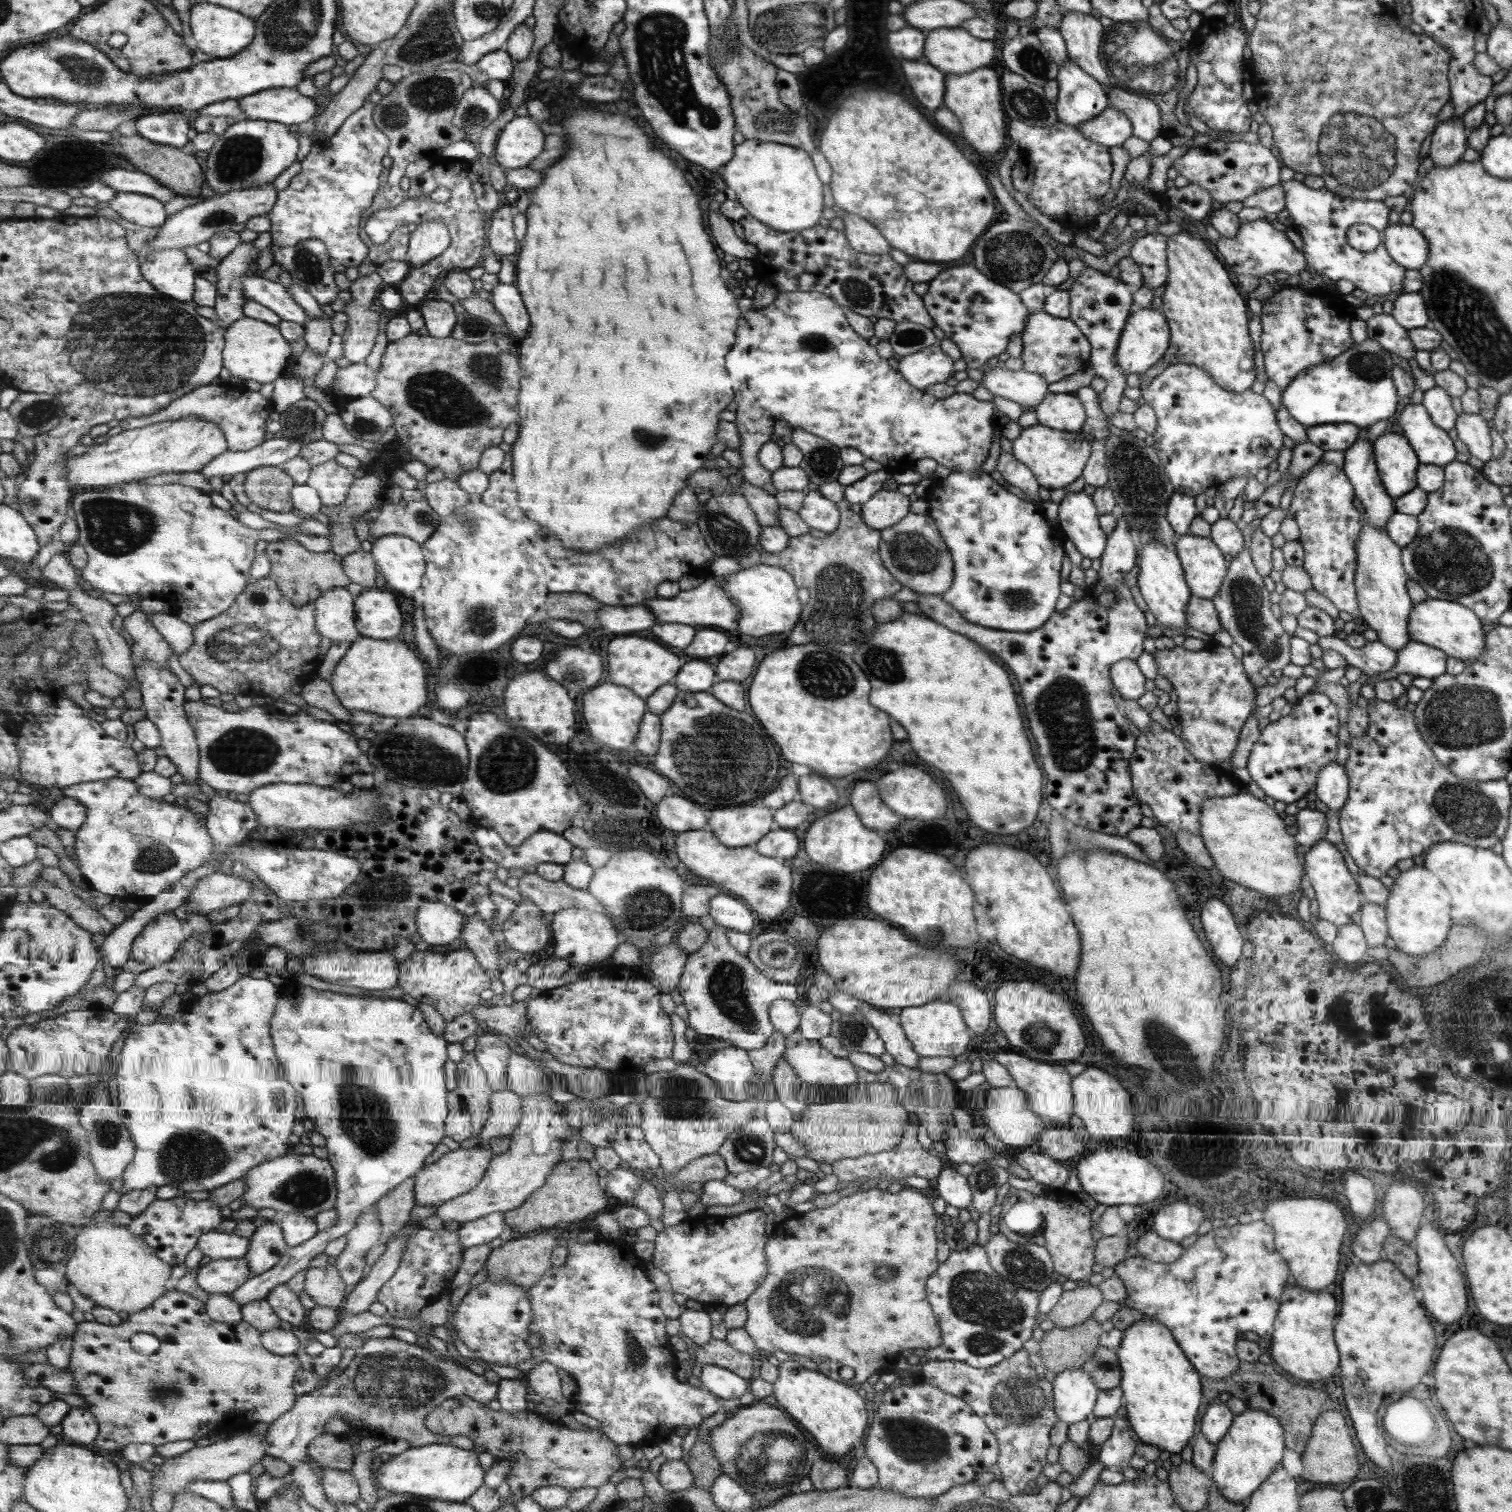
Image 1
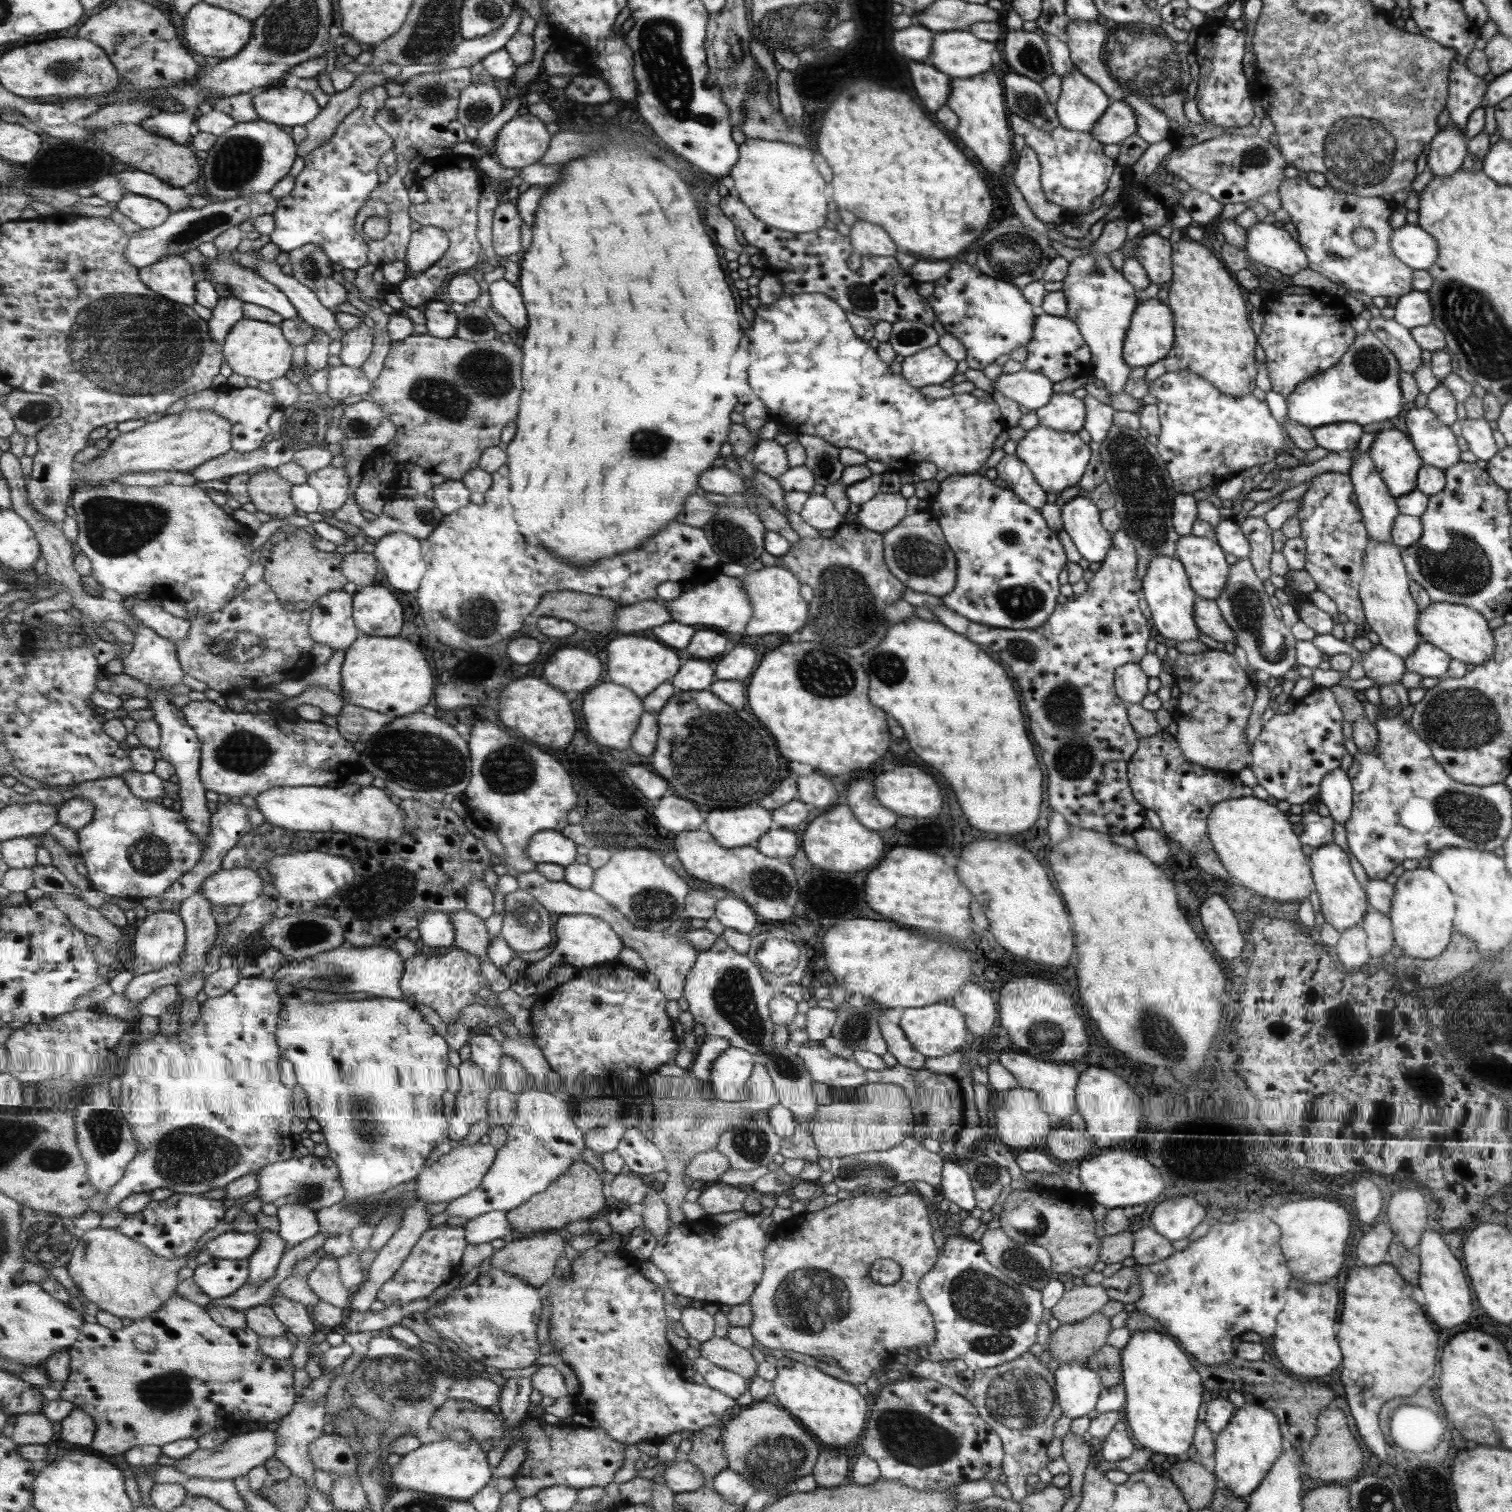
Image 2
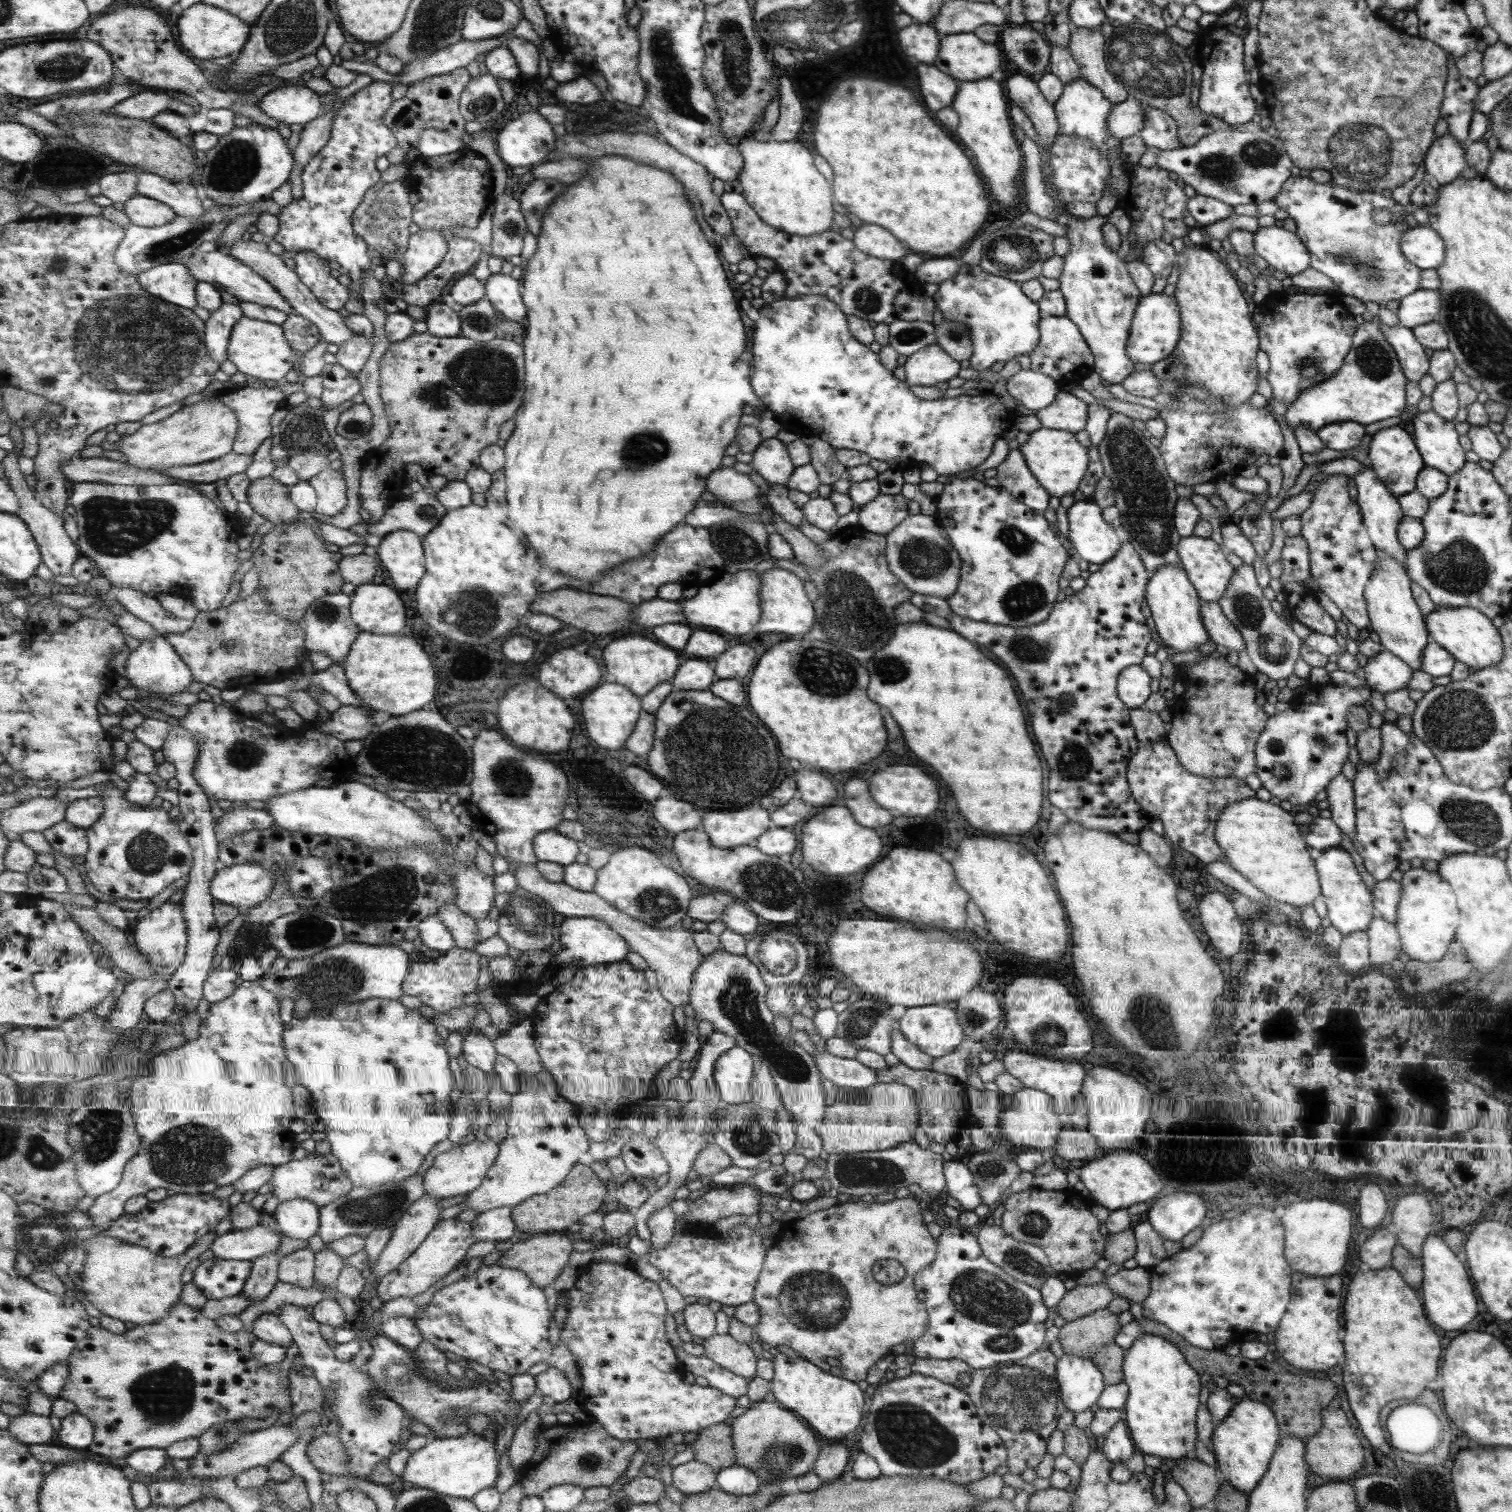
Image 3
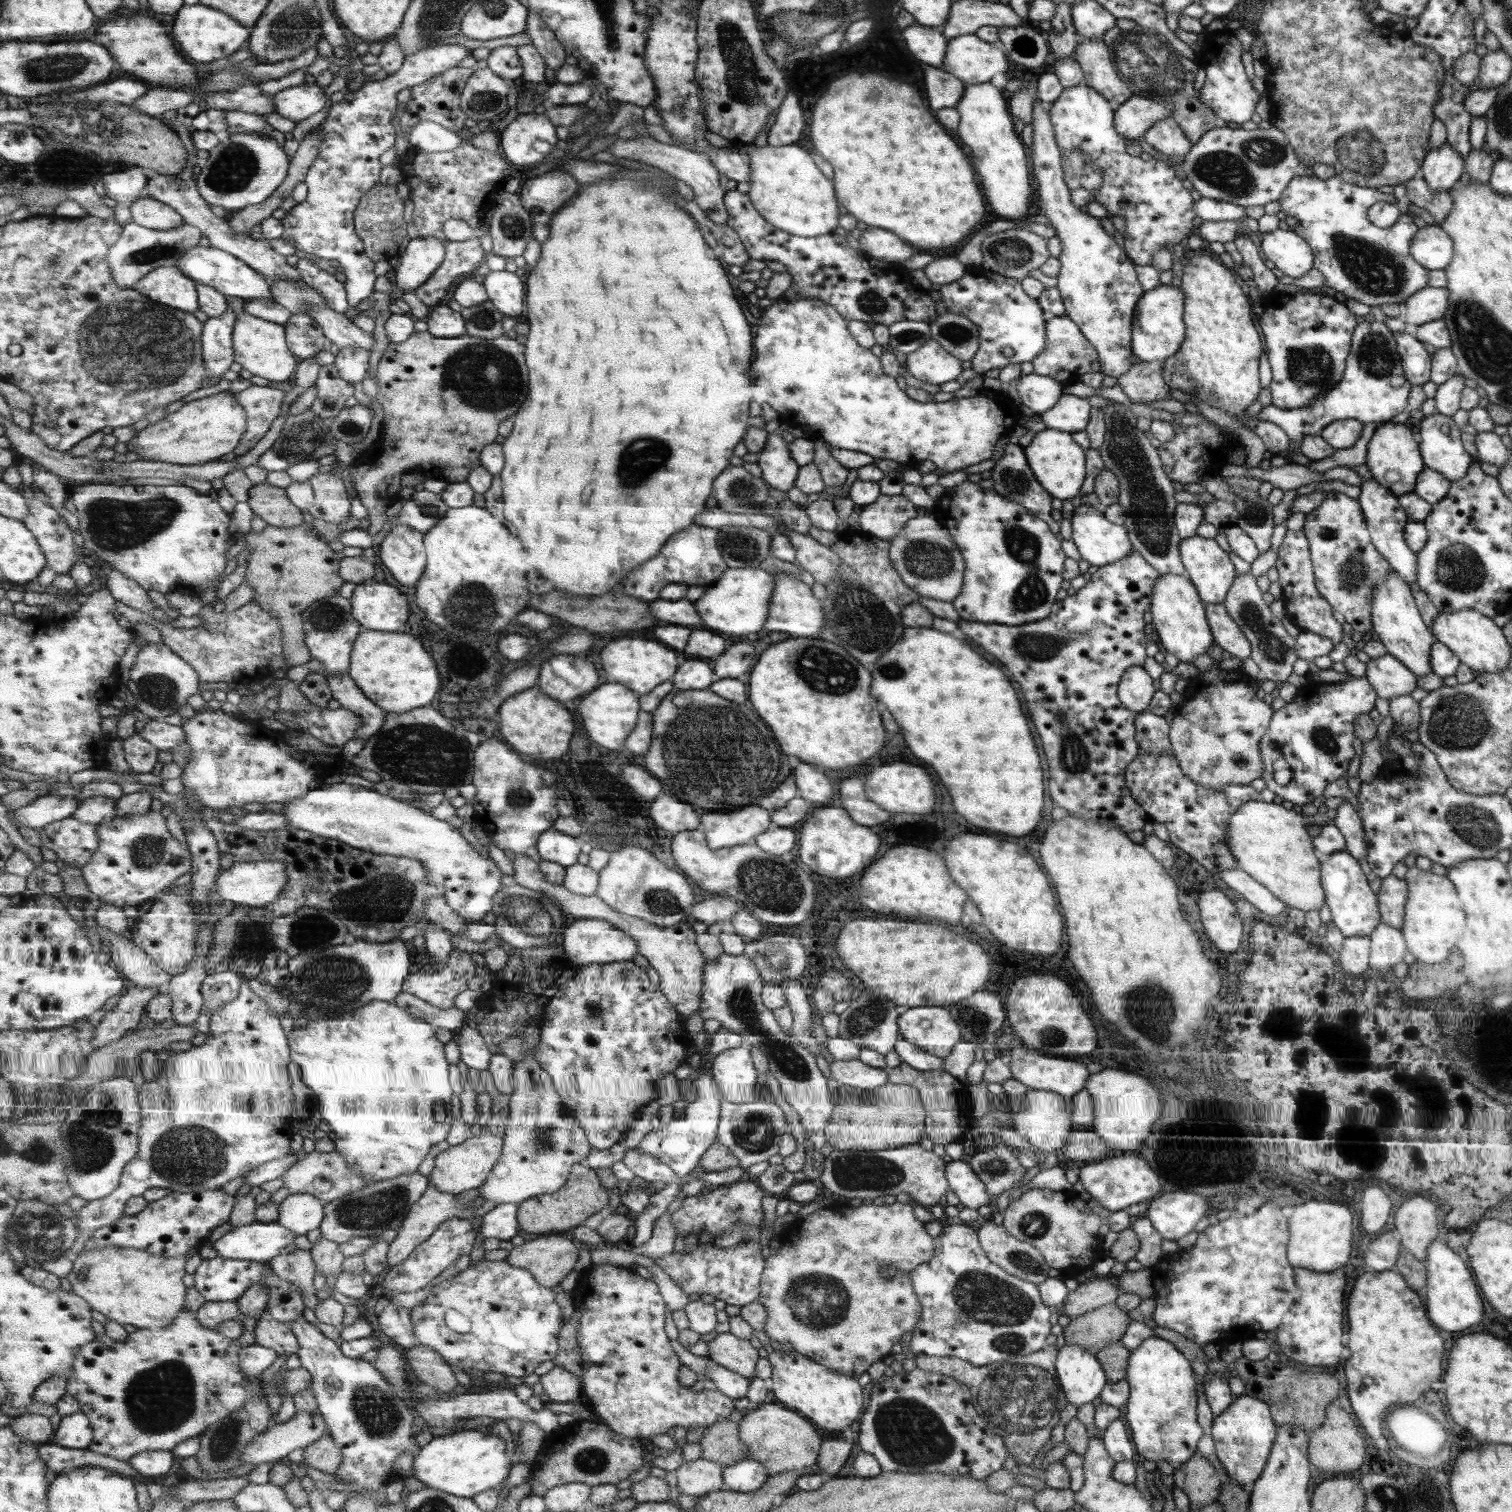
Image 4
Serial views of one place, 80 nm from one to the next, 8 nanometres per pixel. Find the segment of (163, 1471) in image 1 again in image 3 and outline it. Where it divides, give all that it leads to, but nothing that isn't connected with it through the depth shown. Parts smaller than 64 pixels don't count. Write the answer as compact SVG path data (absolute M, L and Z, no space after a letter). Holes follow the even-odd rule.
M275 1426L267 1427L264 1430L259 1429L243 1435L235 1444L232 1444L223 1450L223 1452L215 1453L213 1456L207 1456L205 1453L199 1453L196 1457L190 1458L190 1468L187 1470L193 1476L217 1476L226 1477L229 1475L238 1476L242 1472L251 1470L252 1468L259 1466L269 1466L277 1460L281 1460L286 1450L295 1444L295 1441L299 1438L298 1432L294 1432L294 1428L288 1426Z

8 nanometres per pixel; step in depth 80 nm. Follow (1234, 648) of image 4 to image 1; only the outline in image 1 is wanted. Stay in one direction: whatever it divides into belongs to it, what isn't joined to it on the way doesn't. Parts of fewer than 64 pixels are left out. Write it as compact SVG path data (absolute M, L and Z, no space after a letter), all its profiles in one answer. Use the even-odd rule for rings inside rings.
M1190 596L1186 608L1186 620L1187 626L1190 625L1193 630L1199 630L1209 636L1221 631L1221 623L1218 620L1218 614L1215 613L1212 599Z

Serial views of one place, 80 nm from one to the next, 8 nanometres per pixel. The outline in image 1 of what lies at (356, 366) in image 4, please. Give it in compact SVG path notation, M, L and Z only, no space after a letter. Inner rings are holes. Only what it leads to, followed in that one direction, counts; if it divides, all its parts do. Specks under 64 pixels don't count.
M376 272L369 276L358 276L349 287L352 294L352 302L347 303L344 311L349 315L348 327L343 334L344 357L351 364L365 363L372 354L373 346L377 344L377 336L380 333L381 313L371 310L374 303L378 303L381 291L387 287L383 278Z

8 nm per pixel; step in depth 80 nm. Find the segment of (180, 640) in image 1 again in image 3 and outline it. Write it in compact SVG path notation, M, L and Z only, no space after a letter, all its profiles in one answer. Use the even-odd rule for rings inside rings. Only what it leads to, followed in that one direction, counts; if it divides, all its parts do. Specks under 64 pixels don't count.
M127 587L111 588L117 596L117 600L130 614L150 623L159 635L167 636L172 632L183 634L191 630L195 624L195 621L171 616L157 597L149 597L143 592Z

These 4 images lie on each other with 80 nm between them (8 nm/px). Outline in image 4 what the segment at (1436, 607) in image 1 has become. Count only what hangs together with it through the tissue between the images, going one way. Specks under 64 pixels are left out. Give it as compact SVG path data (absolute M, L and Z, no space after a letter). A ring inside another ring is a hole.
M1473 610L1438 613L1431 622L1430 631L1434 640L1446 645L1451 652L1458 656L1460 664L1468 666L1472 671L1483 674L1495 674L1506 667L1510 660L1510 645L1503 636L1502 629L1495 626L1491 618L1482 616Z

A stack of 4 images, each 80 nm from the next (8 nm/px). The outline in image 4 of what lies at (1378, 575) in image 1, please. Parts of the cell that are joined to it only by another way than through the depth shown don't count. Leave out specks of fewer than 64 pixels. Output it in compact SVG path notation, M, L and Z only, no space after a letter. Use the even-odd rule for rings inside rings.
M1390 569L1381 584L1375 586L1375 592L1370 593L1374 599L1374 605L1371 608L1371 618L1373 618L1372 630L1377 634L1378 641L1383 644L1387 653L1396 658L1403 666L1406 666L1412 674L1419 678L1430 672L1430 646L1434 642L1434 635L1430 628L1423 624L1421 616L1415 605L1414 598L1409 589L1394 569Z

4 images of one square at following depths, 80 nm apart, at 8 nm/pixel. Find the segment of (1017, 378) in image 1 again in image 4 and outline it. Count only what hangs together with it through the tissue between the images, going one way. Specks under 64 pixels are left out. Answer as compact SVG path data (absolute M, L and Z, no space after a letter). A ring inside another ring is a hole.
M1033 372L1020 374L1016 389L1021 405L1027 406L1037 415L1049 410L1063 393L1061 382Z

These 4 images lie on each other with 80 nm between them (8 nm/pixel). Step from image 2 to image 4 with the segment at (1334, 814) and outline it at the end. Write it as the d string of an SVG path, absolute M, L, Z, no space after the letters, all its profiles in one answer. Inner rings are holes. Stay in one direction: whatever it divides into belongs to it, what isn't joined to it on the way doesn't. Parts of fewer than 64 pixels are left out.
M1343 799L1343 803L1339 804L1335 809L1332 822L1343 835L1346 846L1345 851L1350 852L1350 855L1355 857L1355 860L1365 859L1366 848L1361 820L1347 799Z

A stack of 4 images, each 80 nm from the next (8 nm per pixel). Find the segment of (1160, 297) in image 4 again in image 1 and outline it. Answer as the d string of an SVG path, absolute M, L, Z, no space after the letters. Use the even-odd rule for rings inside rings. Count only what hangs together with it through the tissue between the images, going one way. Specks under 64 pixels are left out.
M1132 309L1122 328L1118 350L1114 353L1115 364L1125 374L1143 374L1162 358L1170 346L1170 331L1165 315L1156 309Z

